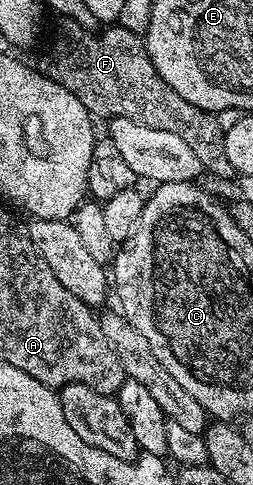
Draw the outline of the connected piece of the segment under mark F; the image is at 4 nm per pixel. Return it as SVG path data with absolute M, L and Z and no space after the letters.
M60 19L55 28L55 44L47 48L47 53L37 61L40 72L44 72L49 78L58 80L69 94L73 94L85 106L85 110L92 117L107 116L106 118L129 118L133 122L141 122L149 128L170 132L187 142L187 145L197 154L203 172L212 172L219 180L236 179L237 174L225 155L224 132L217 123L214 113L201 110L191 102L181 98L181 94L173 90L171 86L157 73L152 60L147 53L147 45L144 37L131 30L120 26L113 28L100 27L98 30L83 28L72 20Z

